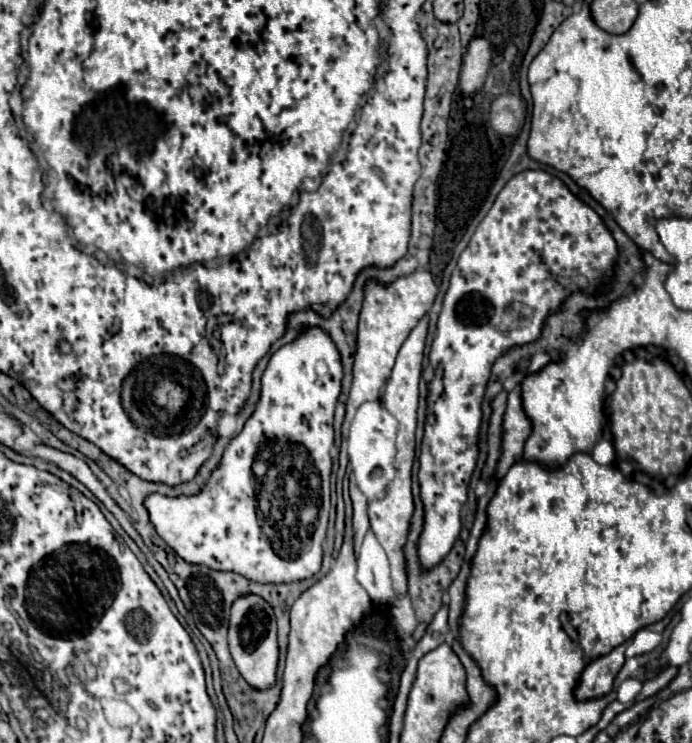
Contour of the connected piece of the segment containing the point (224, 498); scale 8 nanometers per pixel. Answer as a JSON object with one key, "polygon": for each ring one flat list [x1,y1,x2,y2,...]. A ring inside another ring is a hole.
{"polygon":[[304,327,292,343,286,343,270,357,268,367,262,375,260,399,256,403,254,413,246,421,244,429,228,443,218,467,210,473,210,479,200,489,200,493,180,495,180,497,166,497,160,493,150,493,144,499,144,507,148,511,150,523,154,525,156,533,182,559,188,559,190,563,204,563,218,571,236,571,252,581,260,581,260,583,296,581,296,579,306,579,306,577,312,577,314,573,318,573,320,563,322,563,322,544,326,538,331,508,330,478,333,466,331,450,334,447,332,419,334,419,334,407,336,407,336,401,340,395,340,383,342,383,342,357,340,357,336,343,332,343,330,335,326,331,322,331,320,327],[256,447,258,449,276,447,278,455,284,455,288,451,288,467,290,467,290,475,294,477,294,485,296,485,296,489,292,493,294,507,298,503,304,503,304,495,306,495,306,499,316,499,316,507,320,507,320,493,322,494,322,506,320,515,316,519,316,527,314,527,308,543,304,543,304,547,300,547,302,553,296,559,278,557,274,553,274,549,270,547,267,536,260,531,260,521,256,519,256,493,252,487,252,455,256,455]]}

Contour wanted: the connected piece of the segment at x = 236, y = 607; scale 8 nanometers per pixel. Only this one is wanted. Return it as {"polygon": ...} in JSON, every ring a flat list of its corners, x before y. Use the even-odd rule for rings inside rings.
{"polygon":[[240,595,232,603,228,643,234,663,242,677,252,683,252,687,270,687,276,679,278,665,278,643,276,643,276,617,272,605,260,595]]}

